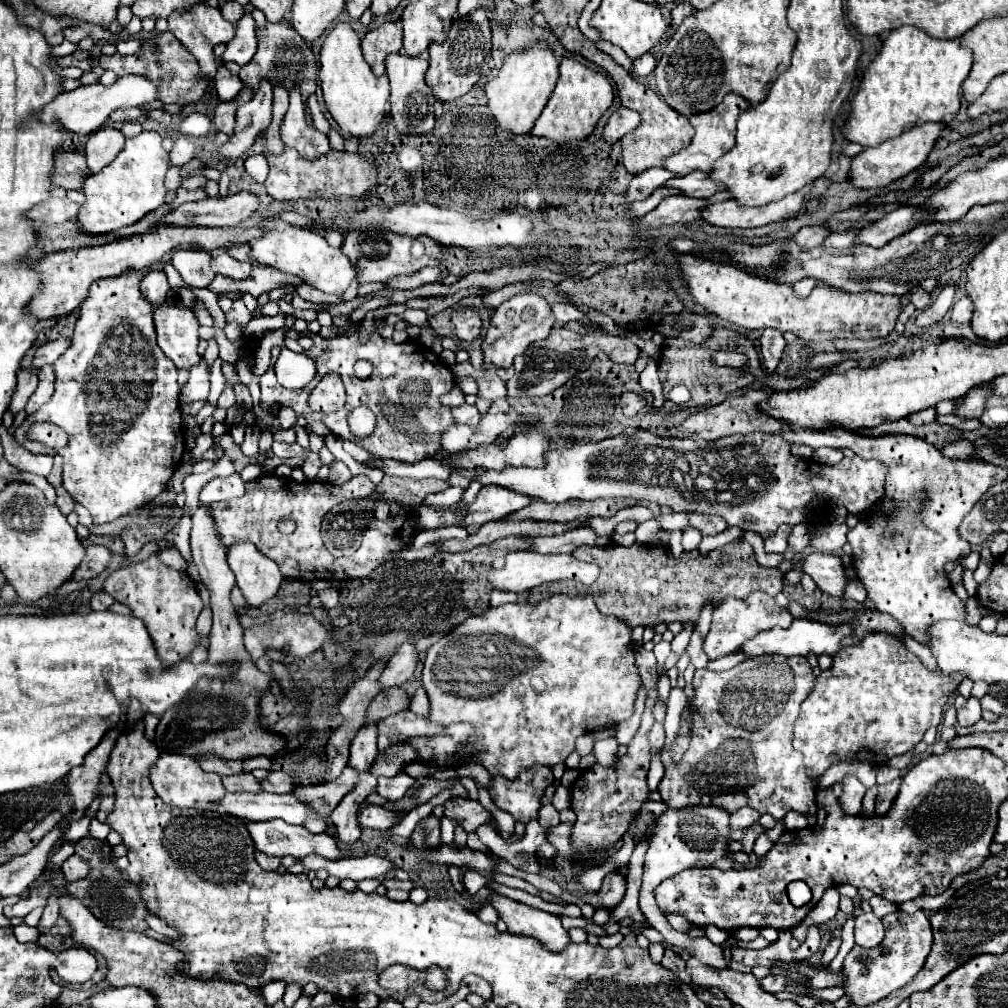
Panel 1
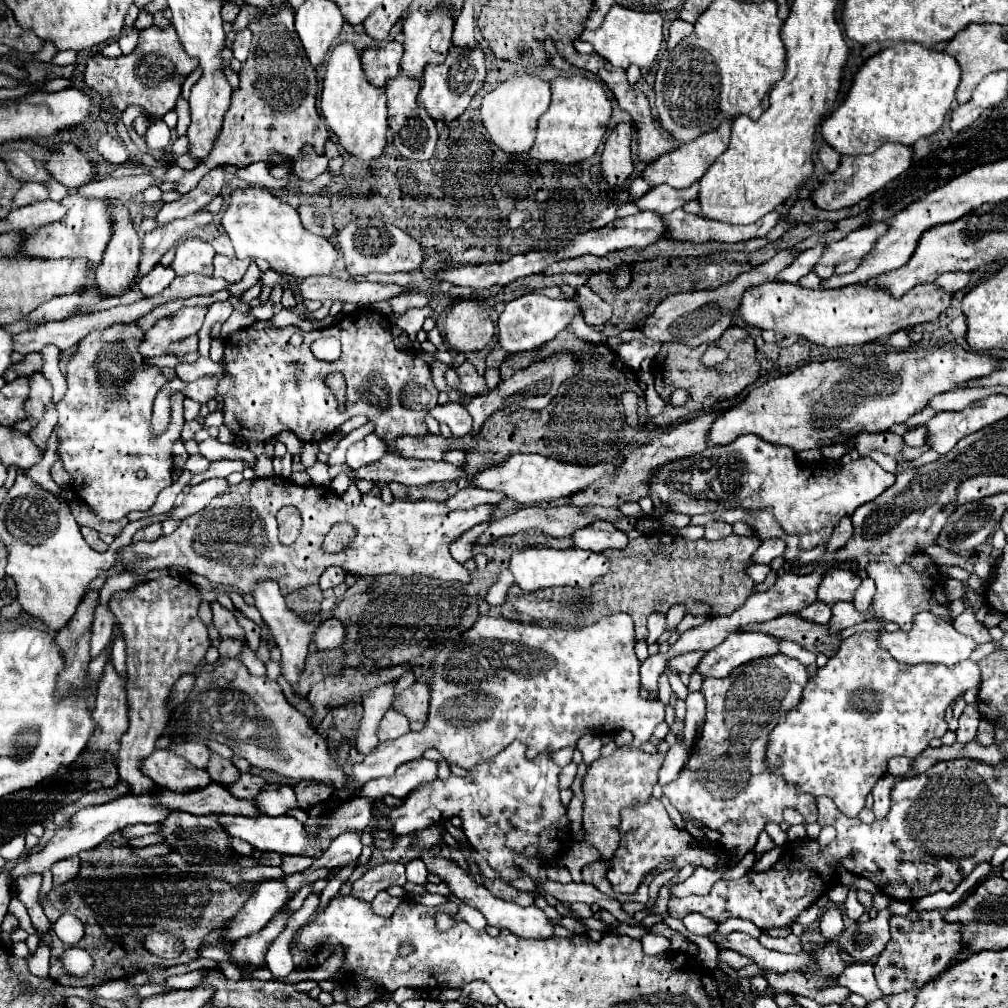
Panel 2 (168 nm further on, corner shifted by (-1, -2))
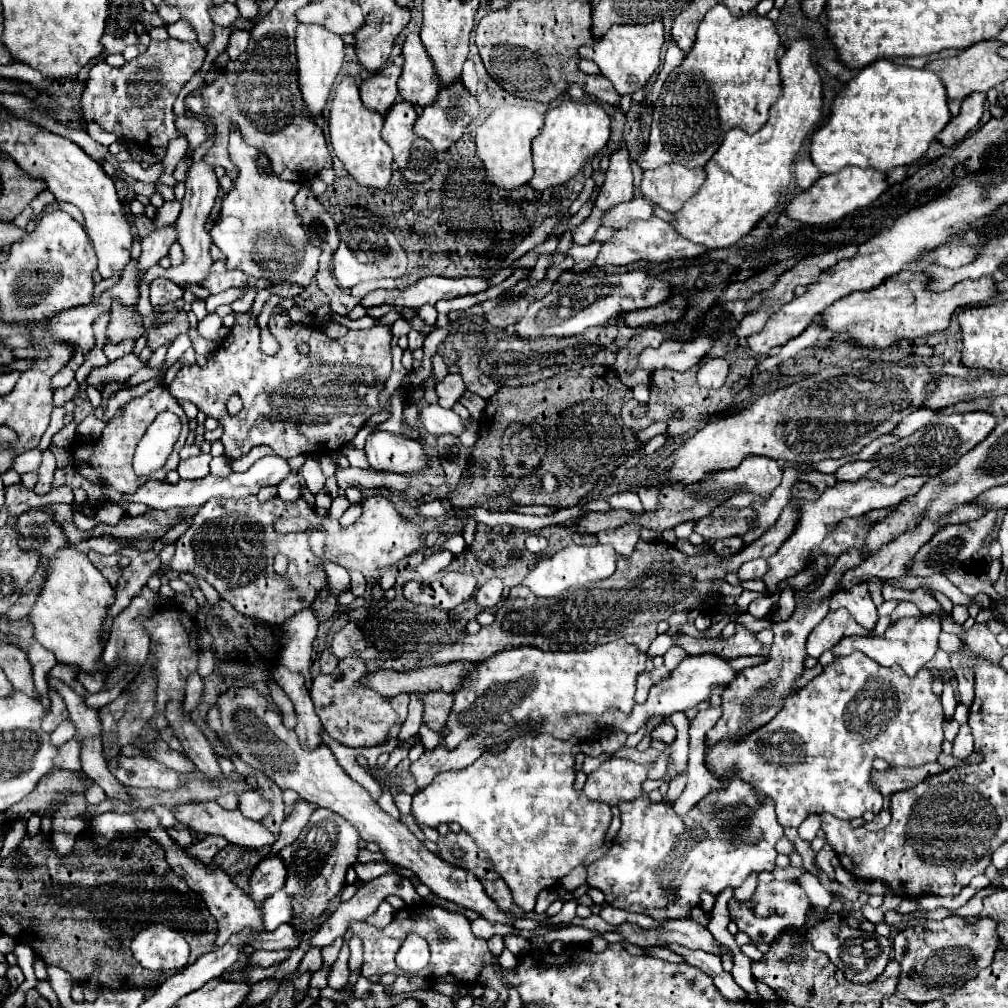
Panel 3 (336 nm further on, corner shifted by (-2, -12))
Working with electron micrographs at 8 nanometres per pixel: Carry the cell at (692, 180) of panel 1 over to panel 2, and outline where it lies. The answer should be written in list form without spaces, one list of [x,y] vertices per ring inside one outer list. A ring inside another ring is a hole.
[[[698,183],[686,189],[670,189],[670,185],[658,185],[648,189],[646,195],[634,199],[634,205],[640,211],[652,211],[658,215],[666,215],[678,207],[684,207],[688,201],[698,197]]]

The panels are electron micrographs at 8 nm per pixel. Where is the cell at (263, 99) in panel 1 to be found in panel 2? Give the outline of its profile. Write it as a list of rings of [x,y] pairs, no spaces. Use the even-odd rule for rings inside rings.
[[[216,167],[208,175],[202,177],[202,181],[198,183],[198,187],[194,191],[190,191],[188,195],[180,197],[174,203],[162,205],[162,209],[156,215],[156,223],[164,225],[174,219],[182,219],[182,217],[188,217],[190,213],[196,213],[198,209],[208,205],[220,193],[222,185],[224,185],[224,169]]]

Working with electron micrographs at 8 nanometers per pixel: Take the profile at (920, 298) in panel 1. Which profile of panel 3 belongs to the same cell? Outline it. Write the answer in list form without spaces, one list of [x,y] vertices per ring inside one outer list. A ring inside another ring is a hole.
[[[901,271],[871,291],[857,291],[835,301],[823,315],[819,315],[819,323],[837,339],[843,339],[851,345],[865,349],[885,349],[899,339],[917,339],[941,333],[949,327],[955,309],[985,303],[995,295],[995,281],[991,277],[961,281],[943,293],[927,291],[927,283],[929,279],[923,273]]]

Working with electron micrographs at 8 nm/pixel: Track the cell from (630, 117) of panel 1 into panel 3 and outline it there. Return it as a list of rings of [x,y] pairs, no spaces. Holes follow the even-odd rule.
[[[619,149],[609,159],[609,169],[605,175],[605,183],[601,185],[599,197],[595,205],[599,209],[611,209],[617,203],[633,199],[633,173],[631,173],[631,157],[627,149]]]

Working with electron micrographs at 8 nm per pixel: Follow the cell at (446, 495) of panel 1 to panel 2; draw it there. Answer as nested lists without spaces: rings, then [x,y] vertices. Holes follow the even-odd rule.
[[[464,489],[458,491],[454,497],[446,501],[448,509],[472,509],[472,505],[482,505],[482,503],[500,503],[504,499],[504,493],[496,491],[486,491],[486,489]]]

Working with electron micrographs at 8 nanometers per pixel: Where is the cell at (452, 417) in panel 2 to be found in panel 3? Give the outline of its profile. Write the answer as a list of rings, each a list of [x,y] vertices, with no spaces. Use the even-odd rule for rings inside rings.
[[[427,405],[421,411],[423,425],[433,435],[453,435],[459,437],[463,433],[463,421],[451,409],[443,409],[441,405]]]

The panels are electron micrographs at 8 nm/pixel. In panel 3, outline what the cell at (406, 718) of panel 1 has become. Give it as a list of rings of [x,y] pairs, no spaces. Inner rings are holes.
[[[343,659],[339,661],[333,675],[317,675],[311,687],[311,699],[315,711],[325,727],[325,731],[343,745],[349,747],[377,747],[387,743],[389,729],[397,723],[397,713],[391,703],[371,689],[359,687],[359,679],[367,675],[363,659]]]

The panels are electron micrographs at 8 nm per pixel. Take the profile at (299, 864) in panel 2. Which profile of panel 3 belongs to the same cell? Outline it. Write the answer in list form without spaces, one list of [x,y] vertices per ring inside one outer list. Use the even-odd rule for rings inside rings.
[[[269,855],[257,865],[255,873],[251,875],[251,885],[247,893],[253,897],[255,903],[261,903],[263,899],[267,899],[267,895],[271,895],[271,891],[283,889],[285,879],[287,879],[287,867],[283,859],[279,855]]]

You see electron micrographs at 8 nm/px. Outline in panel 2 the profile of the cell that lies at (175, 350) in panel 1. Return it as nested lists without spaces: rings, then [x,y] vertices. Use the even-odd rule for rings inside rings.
[[[182,307],[172,317],[160,319],[144,335],[142,343],[138,345],[138,353],[142,353],[144,359],[166,355],[166,349],[170,343],[200,331],[204,315],[206,315],[206,307]]]

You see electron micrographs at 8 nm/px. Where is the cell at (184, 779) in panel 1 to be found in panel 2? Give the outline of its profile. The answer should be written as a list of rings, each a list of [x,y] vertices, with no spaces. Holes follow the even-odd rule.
[[[156,749],[152,755],[142,759],[142,773],[148,775],[156,785],[170,791],[194,791],[208,786],[212,779],[206,771],[194,769],[188,761],[174,755],[168,749]]]

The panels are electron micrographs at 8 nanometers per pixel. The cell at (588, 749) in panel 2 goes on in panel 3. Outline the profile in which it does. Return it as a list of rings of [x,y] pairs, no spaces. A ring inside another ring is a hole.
[[[623,747],[614,755],[615,758],[626,758],[635,763],[646,765],[655,762],[659,757],[660,752],[652,747],[646,750],[638,750],[637,748]]]

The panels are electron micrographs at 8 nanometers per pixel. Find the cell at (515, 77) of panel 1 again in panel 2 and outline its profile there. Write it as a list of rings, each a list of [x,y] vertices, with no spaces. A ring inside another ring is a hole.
[[[534,75],[512,77],[506,83],[498,85],[490,91],[480,105],[480,121],[486,127],[490,141],[500,147],[504,153],[528,153],[534,145],[536,123],[542,113],[546,113],[550,105],[550,83],[542,81]]]

